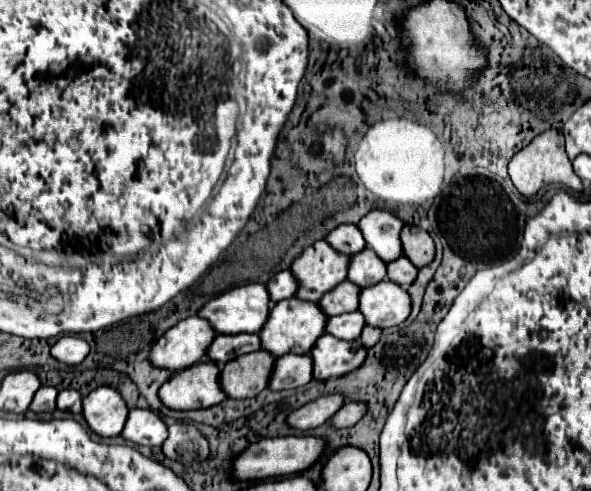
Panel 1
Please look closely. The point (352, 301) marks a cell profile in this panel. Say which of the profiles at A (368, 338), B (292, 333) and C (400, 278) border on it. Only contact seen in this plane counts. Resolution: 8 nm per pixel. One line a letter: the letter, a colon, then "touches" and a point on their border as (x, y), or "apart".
A: apart
B: touches (322, 310)
C: apart

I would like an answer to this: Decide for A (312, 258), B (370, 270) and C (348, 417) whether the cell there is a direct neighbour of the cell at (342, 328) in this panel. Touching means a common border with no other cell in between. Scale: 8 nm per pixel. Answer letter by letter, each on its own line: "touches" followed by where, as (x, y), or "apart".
A: apart
B: apart
C: apart

